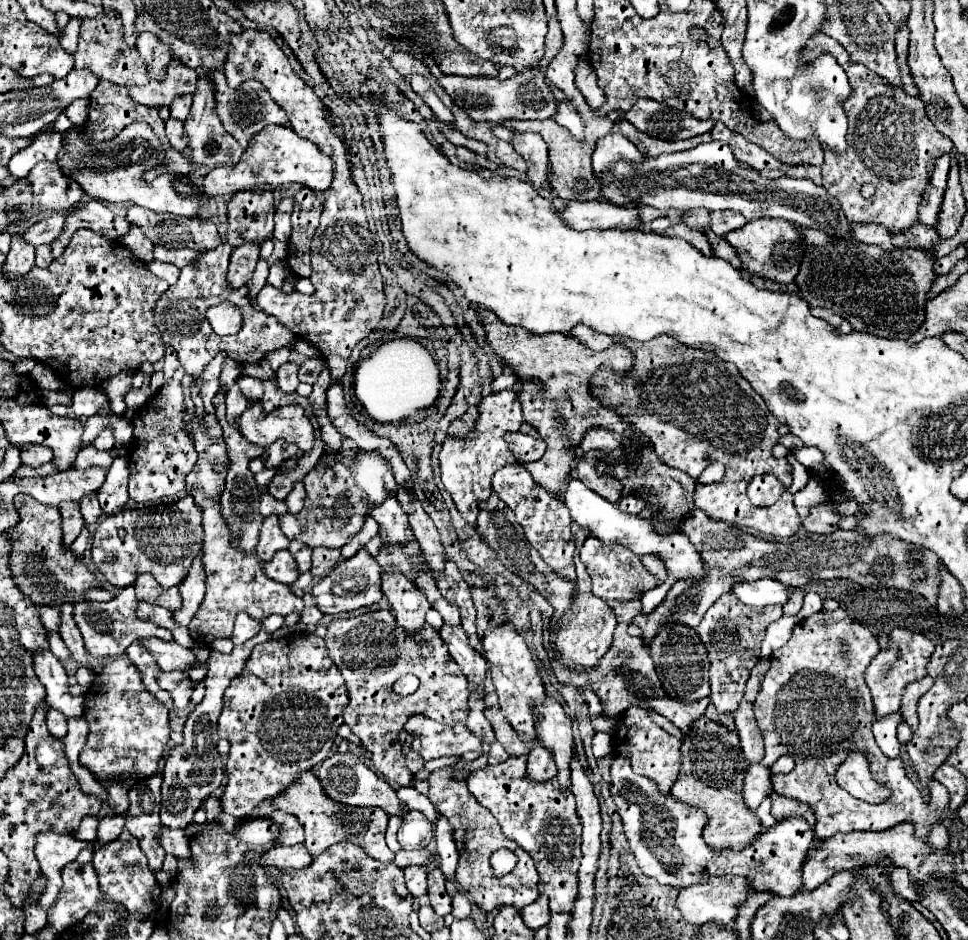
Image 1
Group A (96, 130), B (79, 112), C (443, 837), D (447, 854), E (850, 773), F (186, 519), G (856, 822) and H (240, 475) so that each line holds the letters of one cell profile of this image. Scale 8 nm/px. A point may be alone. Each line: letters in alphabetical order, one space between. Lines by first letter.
A
B
C D
E
F
G
H

